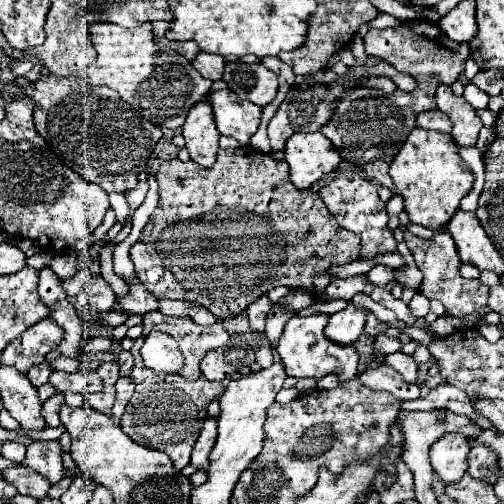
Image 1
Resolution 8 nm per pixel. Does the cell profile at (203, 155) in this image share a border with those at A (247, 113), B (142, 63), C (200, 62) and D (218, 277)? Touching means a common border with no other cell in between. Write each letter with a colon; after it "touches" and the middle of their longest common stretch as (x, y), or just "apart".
A: touches (213, 115)
B: touches (187, 112)
C: apart
D: touches (202, 165)

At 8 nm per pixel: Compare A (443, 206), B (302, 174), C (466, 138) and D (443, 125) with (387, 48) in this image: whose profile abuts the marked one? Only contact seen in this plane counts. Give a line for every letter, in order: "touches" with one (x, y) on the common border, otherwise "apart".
A: touches (394, 158)
B: touches (332, 145)
C: touches (435, 93)
D: touches (423, 111)

